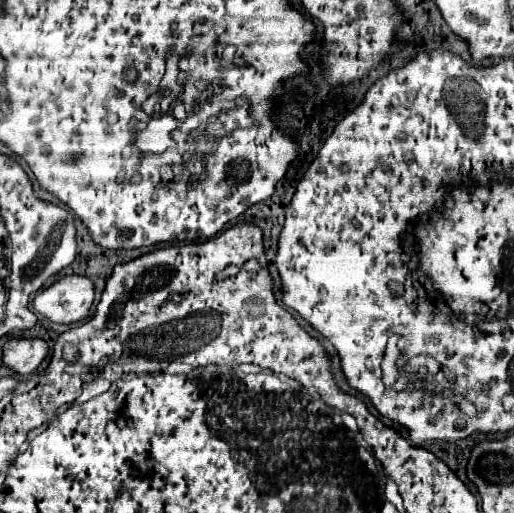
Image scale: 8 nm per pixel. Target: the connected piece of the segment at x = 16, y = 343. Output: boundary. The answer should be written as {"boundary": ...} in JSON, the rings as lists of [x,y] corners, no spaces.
{"boundary":[[[9,339],[3,345],[3,365],[15,373],[33,373],[47,355],[43,339]]]}

